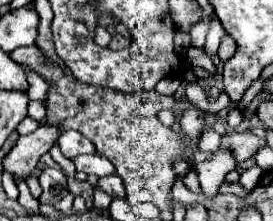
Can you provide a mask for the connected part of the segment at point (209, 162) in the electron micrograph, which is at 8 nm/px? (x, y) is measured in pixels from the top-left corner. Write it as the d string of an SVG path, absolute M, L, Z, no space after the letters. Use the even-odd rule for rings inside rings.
M218 147L212 153L194 151L194 171L198 175L204 195L208 195L208 197L218 195L218 187L222 185L226 173L230 173L234 169L236 169L236 161L234 161L234 155L230 153L230 149Z

